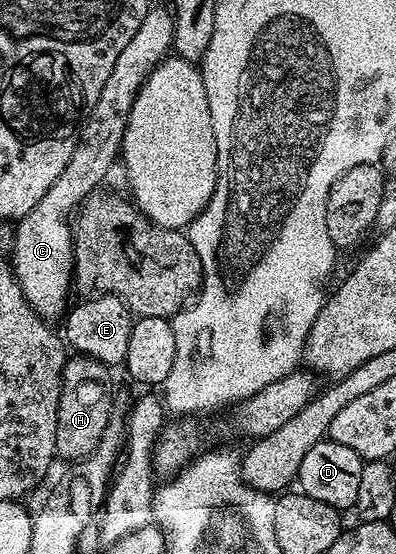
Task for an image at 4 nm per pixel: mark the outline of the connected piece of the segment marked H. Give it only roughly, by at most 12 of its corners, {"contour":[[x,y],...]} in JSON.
{"contour":[[108,365],[63,368],[55,454],[85,460],[113,411]]}

